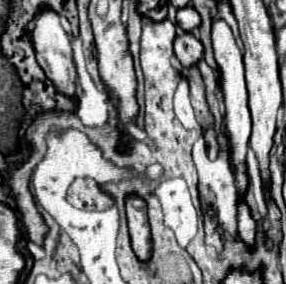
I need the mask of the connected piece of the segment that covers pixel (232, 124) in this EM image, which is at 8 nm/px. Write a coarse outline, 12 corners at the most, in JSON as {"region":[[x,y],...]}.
{"region":[[224,21],[212,45],[226,103],[230,159],[242,195],[252,129],[242,51]]}

